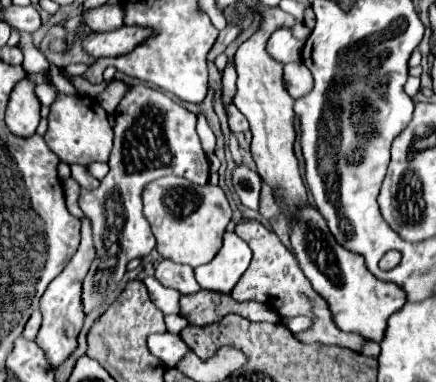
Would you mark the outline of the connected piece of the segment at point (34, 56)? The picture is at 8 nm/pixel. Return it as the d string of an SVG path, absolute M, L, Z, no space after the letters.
M20 32L20 42L22 42L22 52L24 52L24 62L22 68L26 74L44 74L50 80L50 72L48 72L48 60L34 48L32 44L32 36Z

